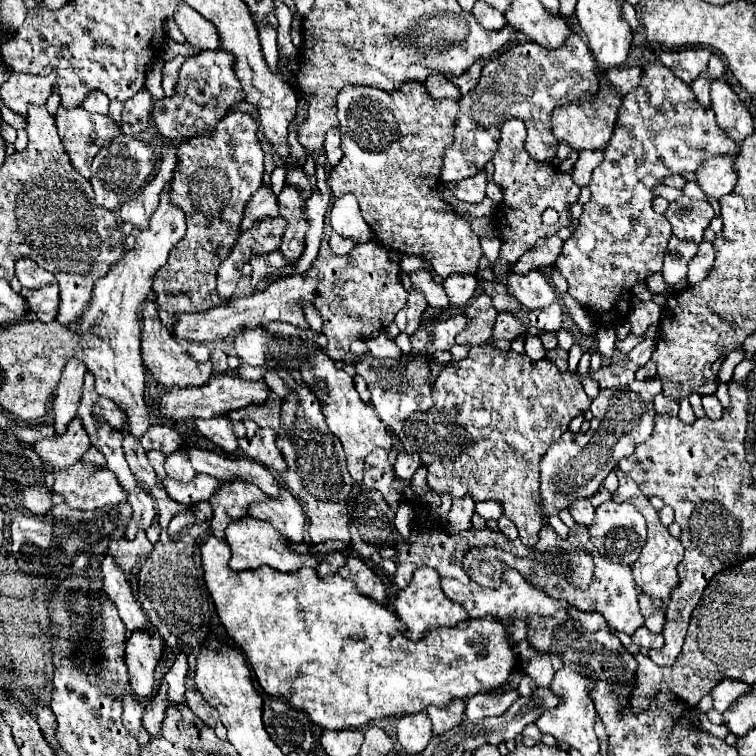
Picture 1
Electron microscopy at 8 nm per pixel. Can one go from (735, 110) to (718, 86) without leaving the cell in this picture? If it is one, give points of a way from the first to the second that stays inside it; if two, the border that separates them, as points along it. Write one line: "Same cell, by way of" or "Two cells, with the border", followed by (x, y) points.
Same cell, by way of (728, 100)

